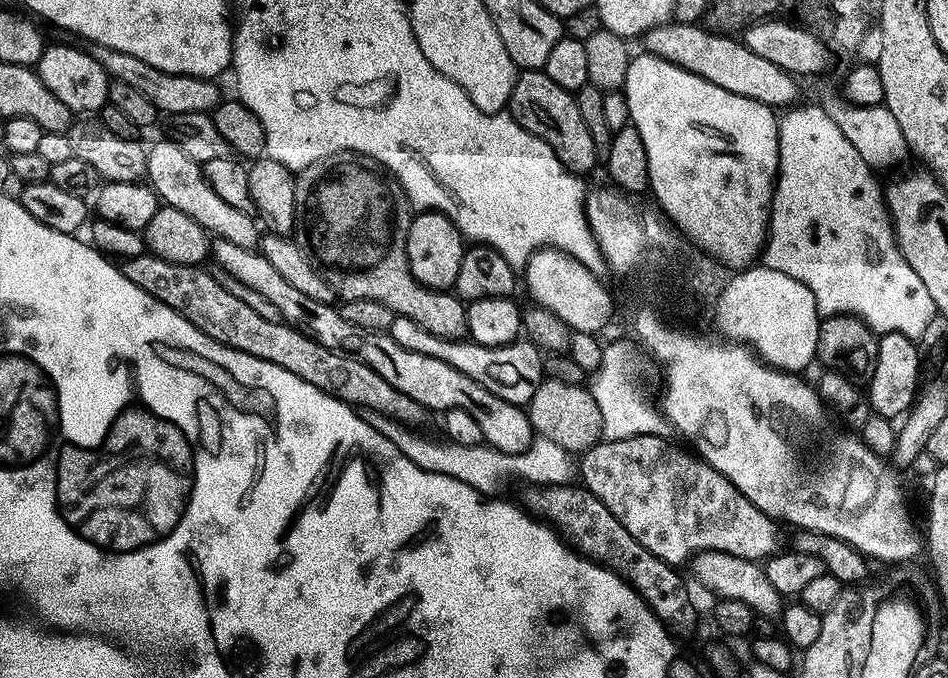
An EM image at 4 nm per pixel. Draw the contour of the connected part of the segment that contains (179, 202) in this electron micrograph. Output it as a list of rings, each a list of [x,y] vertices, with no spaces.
[[[167,139],[148,148],[146,180],[156,191],[157,197],[167,207],[182,210],[182,214],[194,218],[194,222],[198,222],[213,237],[232,242],[236,246],[255,249],[260,243],[261,225],[249,213],[234,210],[234,206],[229,206],[223,198],[218,198],[218,194],[214,194],[214,186],[210,186],[210,182],[204,177],[201,161],[186,154],[186,150],[182,150],[175,139]]]

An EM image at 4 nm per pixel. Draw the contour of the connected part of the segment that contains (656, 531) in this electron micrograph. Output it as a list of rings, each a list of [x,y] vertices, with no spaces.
[[[651,436],[622,438],[621,441],[601,439],[599,444],[579,457],[578,476],[583,487],[594,493],[602,506],[606,506],[606,510],[610,510],[610,514],[614,514],[614,518],[618,518],[618,522],[622,522],[622,526],[626,526],[626,530],[630,530],[630,534],[634,534],[634,538],[638,538],[638,542],[650,550],[650,554],[662,558],[662,562],[667,564],[687,565],[697,552],[734,554],[738,558],[757,562],[777,555],[781,547],[777,521],[758,510],[754,502],[744,497],[705,460],[691,451],[683,452],[678,445],[666,439],[655,440]]]

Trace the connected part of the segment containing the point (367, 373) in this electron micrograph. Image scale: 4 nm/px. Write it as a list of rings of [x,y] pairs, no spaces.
[[[147,250],[138,258],[130,258],[123,261],[122,264],[124,276],[130,278],[130,282],[134,282],[134,286],[146,290],[146,294],[158,298],[158,302],[170,306],[175,312],[180,312],[182,318],[186,318],[191,324],[198,326],[198,330],[202,330],[202,334],[214,338],[220,344],[230,346],[234,350],[242,350],[254,358],[262,358],[266,362],[274,362],[278,366],[282,366],[282,370],[290,370],[290,374],[298,374],[298,378],[318,386],[318,390],[343,400],[344,403],[351,404],[357,409],[372,408],[375,412],[381,412],[382,415],[398,421],[399,424],[407,424],[409,426],[424,426],[420,424],[427,422],[430,412],[424,408],[421,402],[414,401],[409,395],[402,394],[394,386],[390,386],[390,383],[379,377],[366,362],[360,360],[359,356],[345,355],[334,349],[328,349],[326,346],[320,345],[319,342],[313,340],[306,331],[301,330],[299,327],[281,322],[276,318],[271,320],[270,317],[263,316],[254,305],[247,304],[238,293],[231,292],[224,284],[219,284],[206,269],[207,267],[198,264],[166,262],[166,258],[153,256]]]

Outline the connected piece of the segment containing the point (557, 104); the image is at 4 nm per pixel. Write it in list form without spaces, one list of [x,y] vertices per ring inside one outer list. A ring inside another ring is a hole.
[[[524,70],[517,75],[507,111],[518,122],[518,126],[542,138],[542,142],[554,150],[562,166],[569,172],[585,174],[592,167],[597,167],[594,138],[590,138],[590,130],[582,118],[582,110],[578,110],[575,95],[562,90],[562,86],[553,82],[543,70]]]

